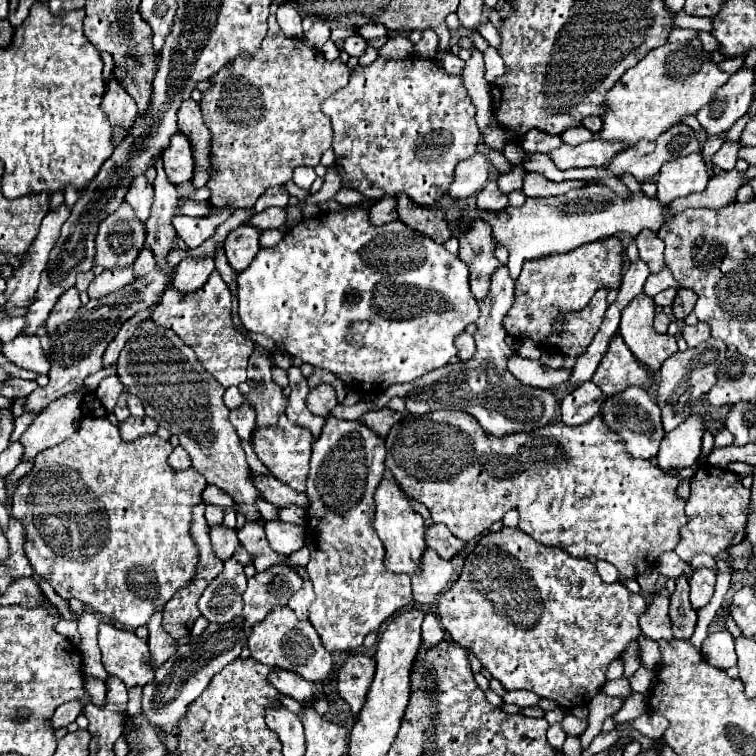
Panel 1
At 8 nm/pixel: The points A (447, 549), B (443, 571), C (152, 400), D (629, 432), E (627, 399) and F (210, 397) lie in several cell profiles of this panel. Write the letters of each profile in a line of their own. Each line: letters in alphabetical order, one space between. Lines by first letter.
A
B
C F
D E

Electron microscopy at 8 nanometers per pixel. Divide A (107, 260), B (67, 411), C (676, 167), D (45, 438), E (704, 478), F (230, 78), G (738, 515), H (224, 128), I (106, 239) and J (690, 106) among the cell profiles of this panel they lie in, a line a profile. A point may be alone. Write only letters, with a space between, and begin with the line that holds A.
A I
B D
C
E G
F H
J

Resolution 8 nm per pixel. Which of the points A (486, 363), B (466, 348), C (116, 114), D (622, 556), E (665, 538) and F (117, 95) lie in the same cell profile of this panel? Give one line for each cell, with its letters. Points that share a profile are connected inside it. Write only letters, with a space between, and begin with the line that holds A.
A
B
C F
D E

